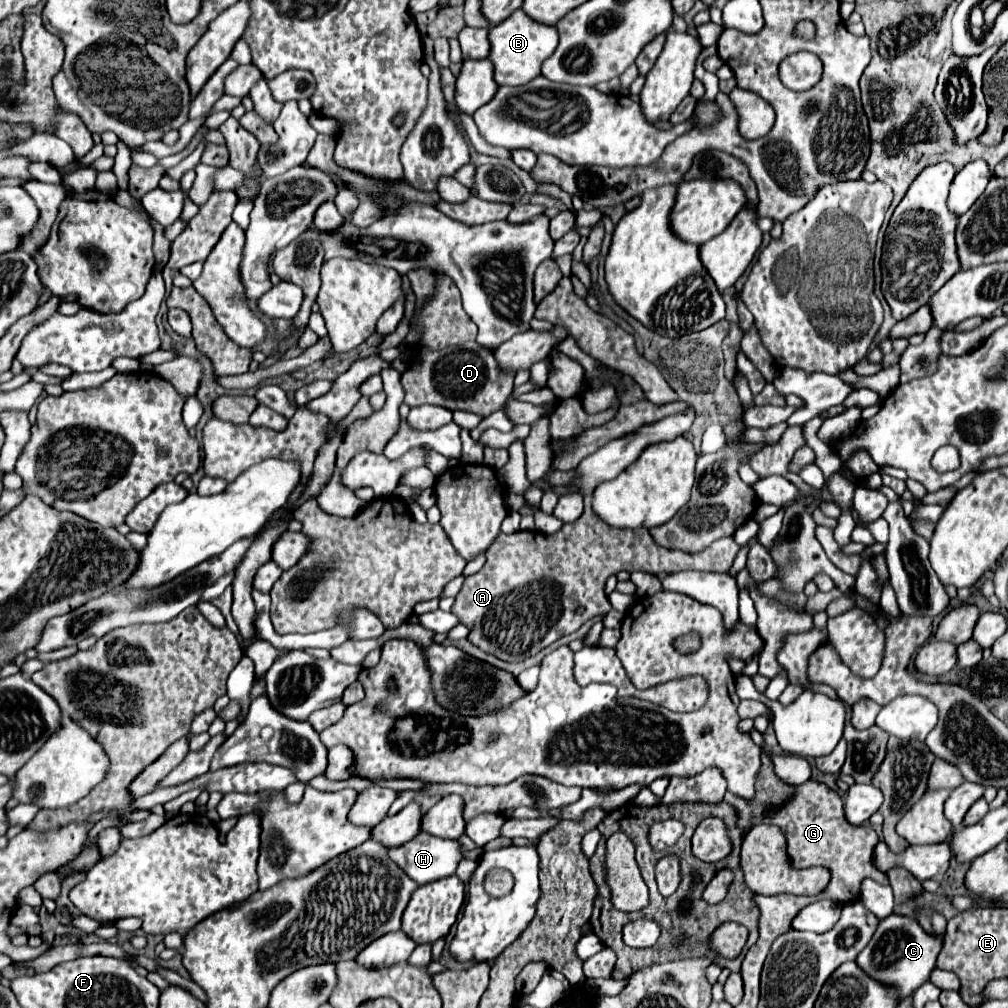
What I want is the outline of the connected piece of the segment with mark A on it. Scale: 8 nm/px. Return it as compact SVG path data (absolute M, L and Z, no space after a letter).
M587 497L583 515L581 515L577 521L573 521L573 523L565 523L559 533L553 533L552 535L545 535L545 533L539 533L539 531L515 531L513 535L499 533L499 537L495 539L495 543L493 543L491 549L487 551L487 561L485 561L485 565L481 567L481 571L477 571L475 575L465 577L463 587L461 587L459 595L455 597L455 603L453 603L453 609L451 609L451 611L453 611L453 613L461 619L461 623L469 629L467 639L469 639L473 645L477 645L479 649L483 649L483 651L487 651L487 653L491 653L491 655L495 655L495 657L499 657L499 659L503 659L503 661L521 661L521 659L525 659L525 657L537 655L543 647L551 645L551 643L557 641L561 635L569 635L569 633L577 631L587 619L593 619L593 617L597 617L597 615L599 615L599 617L607 615L607 613L613 609L613 607L609 607L609 599L607 599L607 595L605 595L605 591L603 591L603 589L605 589L605 581L607 581L609 575L619 573L619 571L623 571L623 569L627 569L627 571L649 569L649 573L677 573L677 571L685 571L685 569L695 569L695 571L729 571L731 565L733 565L733 559L735 559L737 551L739 551L739 545L735 543L733 537L729 537L729 539L717 539L717 543L711 543L705 551L699 551L699 553L693 553L693 555L687 555L687 553L683 553L683 551L671 551L671 549L659 547L659 545L653 541L653 537L649 535L649 531L643 529L643 527L639 527L639 529L615 529L615 527L605 525L605 523L593 513L591 501L589 501L589 497Z

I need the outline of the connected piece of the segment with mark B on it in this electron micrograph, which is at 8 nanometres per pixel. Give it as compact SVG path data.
M517 9L503 23L495 25L489 31L489 61L495 67L495 83L497 85L525 85L537 75L541 75L541 65L547 57L553 55L557 47L557 29L549 25L541 25L527 17L521 9Z

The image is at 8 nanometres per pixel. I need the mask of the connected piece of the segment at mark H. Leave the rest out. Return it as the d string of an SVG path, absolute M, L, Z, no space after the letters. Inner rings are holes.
M419 833L409 843L391 849L389 857L417 885L425 885L455 873L455 867L461 861L461 847L457 841Z

